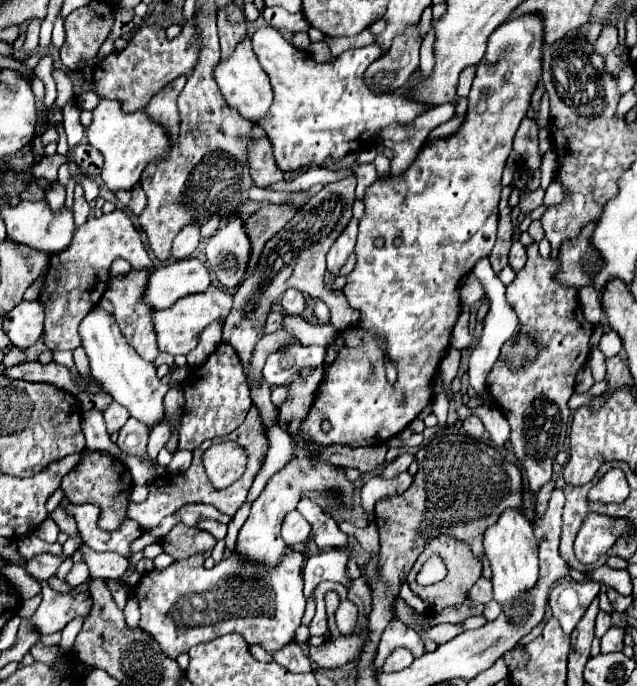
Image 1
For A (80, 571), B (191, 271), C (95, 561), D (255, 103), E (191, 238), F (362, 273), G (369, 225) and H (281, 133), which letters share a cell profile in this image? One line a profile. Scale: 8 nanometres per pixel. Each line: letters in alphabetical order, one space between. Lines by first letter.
A
B
C
D
E
F G
H

